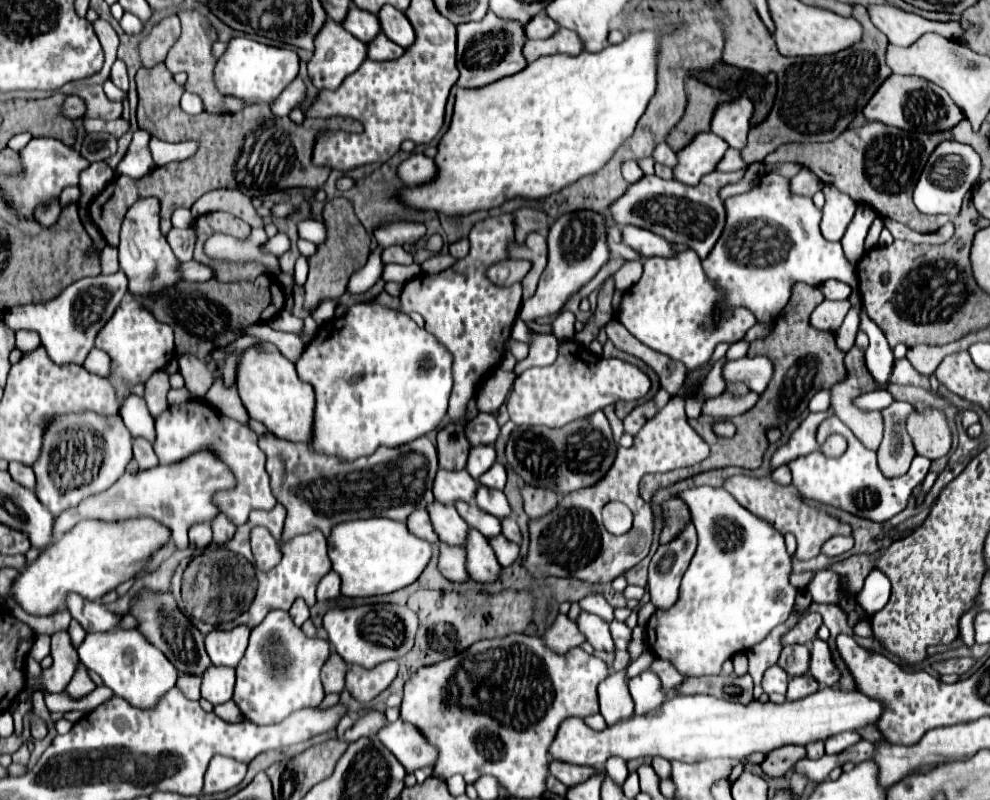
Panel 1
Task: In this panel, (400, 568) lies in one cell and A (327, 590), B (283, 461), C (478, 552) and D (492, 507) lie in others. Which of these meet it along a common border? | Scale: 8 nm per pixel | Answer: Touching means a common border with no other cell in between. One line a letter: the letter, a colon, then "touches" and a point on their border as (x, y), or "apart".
A: touches (340, 580)
B: touches (365, 518)
C: apart
D: apart

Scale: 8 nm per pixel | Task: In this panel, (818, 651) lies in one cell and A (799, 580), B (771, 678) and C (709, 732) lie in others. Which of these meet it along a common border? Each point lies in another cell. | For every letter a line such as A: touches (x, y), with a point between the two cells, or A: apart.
A: apart
B: apart
C: touches (829, 686)

